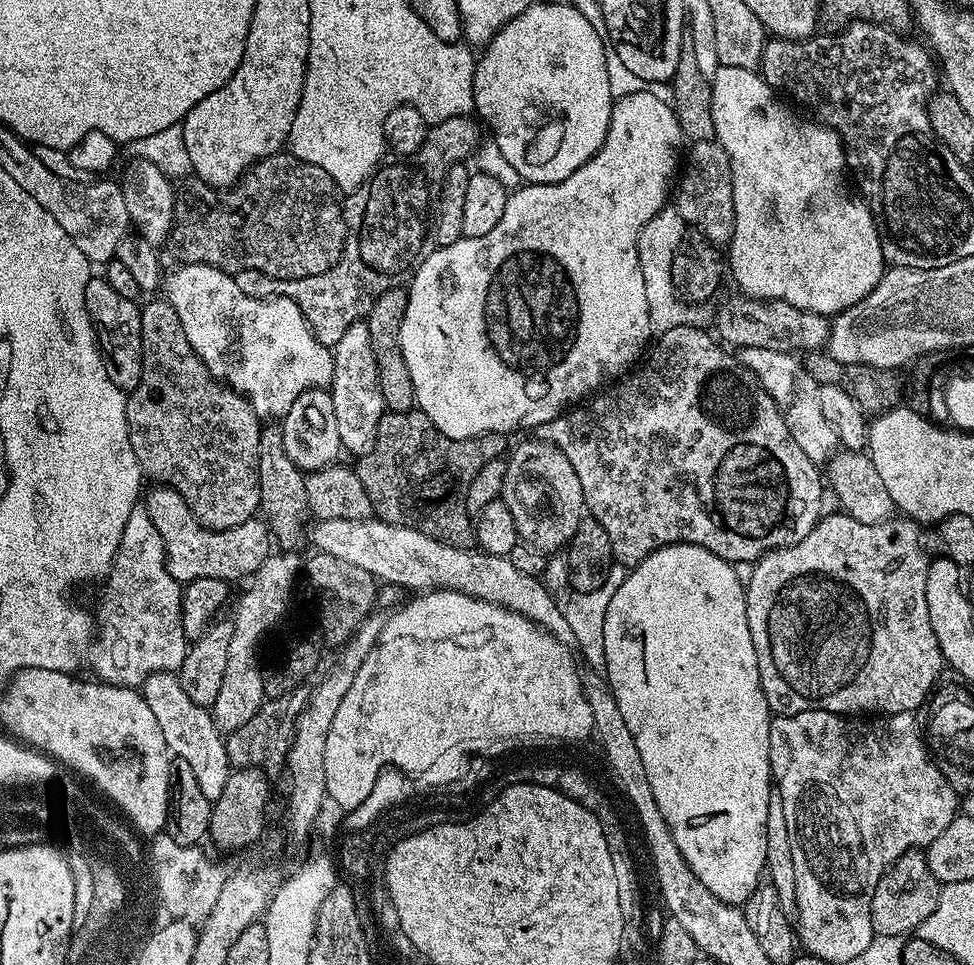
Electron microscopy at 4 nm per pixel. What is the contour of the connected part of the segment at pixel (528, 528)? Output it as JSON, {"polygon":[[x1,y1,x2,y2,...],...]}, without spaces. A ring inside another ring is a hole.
{"polygon":[[535,438,511,449,504,466,502,499,514,514,521,541,540,552,556,554,567,549,578,526,586,519,582,482,574,474,566,454,554,446]]}

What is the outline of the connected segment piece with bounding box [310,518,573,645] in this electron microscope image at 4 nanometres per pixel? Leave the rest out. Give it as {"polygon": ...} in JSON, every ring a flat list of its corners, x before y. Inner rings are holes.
{"polygon":[[334,518,333,520,316,520,313,523,313,528,310,528,310,544,312,540,312,548,317,552,325,552,326,554,334,554,334,558,342,558,345,562,352,563,353,566,358,566,362,570,366,570,371,576,376,577,377,581,386,584,397,584,398,587,411,590,411,588,416,588,412,590,443,590,445,592,461,592,467,596,473,596,478,600,485,600,491,604,497,604,503,608,509,608,512,612,522,612,529,620,533,620,535,624,540,625,545,632,550,632,555,638,555,640,560,640,566,645,571,645,573,643,572,634,570,630,570,625,566,622,564,613,562,611,561,605,558,603,556,605,556,600,551,591,546,587,543,579,531,576,528,572,523,572,518,565,515,564,515,559,506,556,495,556,494,554,486,554,477,550,475,547,471,548,455,548,452,545,443,544,440,541,435,541,434,538,427,537,426,534,420,533,418,530,408,529,406,526,390,525,387,524,385,520,377,520,375,518,369,518,367,520,343,520,342,518]]}

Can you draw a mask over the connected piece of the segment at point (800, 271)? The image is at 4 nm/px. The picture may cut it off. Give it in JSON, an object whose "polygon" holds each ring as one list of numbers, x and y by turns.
{"polygon":[[720,66,710,79,712,81,715,141,722,146,722,150,726,150,726,158,730,158,732,185,734,186,734,234,726,248,726,264,730,269,730,276,736,279,736,284,740,287,737,289,743,295,753,296,756,300,790,302,790,306,798,306,798,310,810,310,814,314,822,314,829,318,854,306,854,302,862,302,862,298,866,298,866,294,870,294,870,290,874,290,874,286,878,286,878,282,884,277,886,261,882,254,882,242,880,232,876,228,876,218,869,210,867,202,854,194,850,187,844,163,844,143,840,141,839,134,833,128,827,127,815,119,803,120,798,113,791,112,775,96,777,93,774,91,773,85,767,84,759,71,738,66]]}

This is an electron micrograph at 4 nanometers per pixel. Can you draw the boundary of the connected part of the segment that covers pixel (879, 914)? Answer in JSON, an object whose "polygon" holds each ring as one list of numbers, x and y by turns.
{"polygon":[[909,850,906,854,902,854,893,863,891,868,884,873,884,877,878,882,878,886,872,889,872,901,870,902,870,922,872,923,872,931,877,936,899,936,907,937,909,934,915,933,918,926,922,926,922,922,926,922,926,918,930,918,930,914,934,914,934,910,940,901,940,881,936,880,934,874,928,865,927,855,920,850]]}

